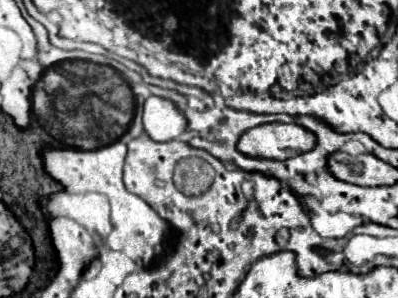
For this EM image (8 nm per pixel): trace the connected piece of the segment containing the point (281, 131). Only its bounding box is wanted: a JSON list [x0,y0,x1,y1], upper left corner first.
[237,124,315,160]

